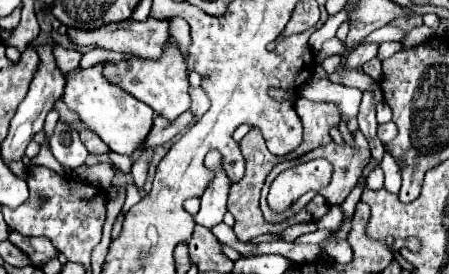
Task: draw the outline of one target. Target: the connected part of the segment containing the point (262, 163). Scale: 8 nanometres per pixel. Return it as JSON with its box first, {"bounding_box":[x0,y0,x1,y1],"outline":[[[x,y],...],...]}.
{"bounding_box":[228,129,290,239],"outline":[[[250,129],[246,133],[246,137],[240,141],[240,149],[242,149],[242,157],[246,161],[246,171],[244,171],[244,177],[234,183],[230,187],[230,197],[228,197],[228,211],[234,215],[236,223],[234,223],[234,233],[238,239],[254,239],[254,237],[260,237],[264,233],[278,233],[278,231],[284,231],[290,221],[286,223],[280,223],[280,225],[270,225],[264,221],[262,217],[262,211],[258,207],[258,201],[260,201],[260,191],[262,191],[262,185],[270,173],[270,169],[280,163],[282,159],[278,159],[278,155],[272,155],[268,149],[266,149],[266,143],[264,143],[264,137],[258,129]]]}

